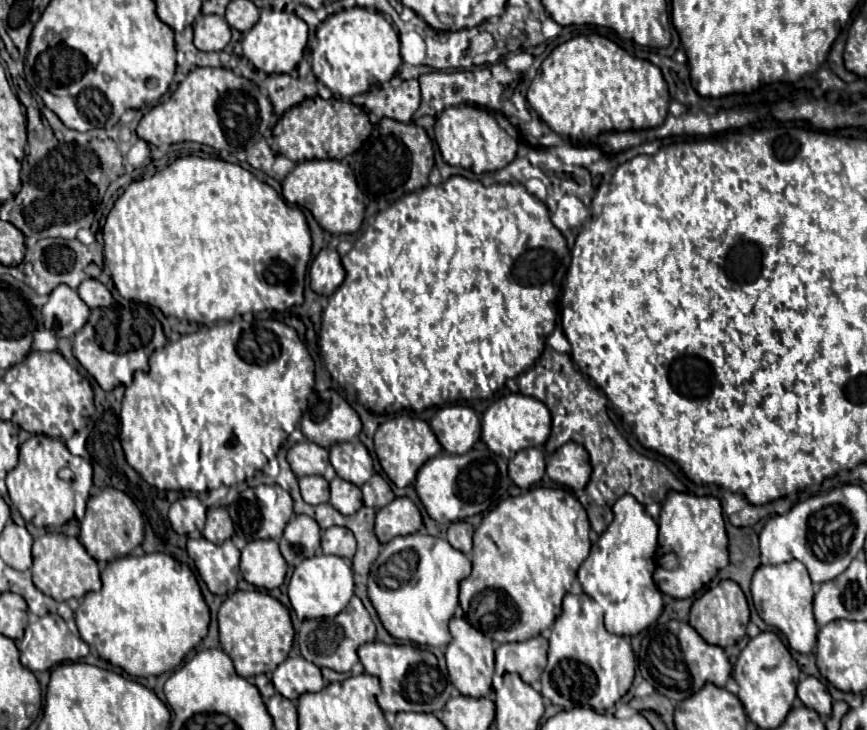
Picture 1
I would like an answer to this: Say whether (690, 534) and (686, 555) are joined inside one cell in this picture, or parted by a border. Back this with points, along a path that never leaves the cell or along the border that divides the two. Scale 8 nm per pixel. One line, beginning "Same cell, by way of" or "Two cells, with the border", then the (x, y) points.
Same cell, by way of (685, 554)

